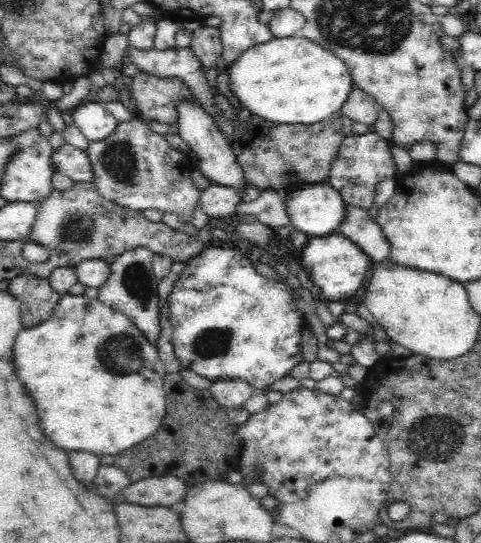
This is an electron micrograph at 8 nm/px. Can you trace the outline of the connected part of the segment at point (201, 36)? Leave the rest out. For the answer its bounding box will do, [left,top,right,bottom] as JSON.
[189,26,222,72]

